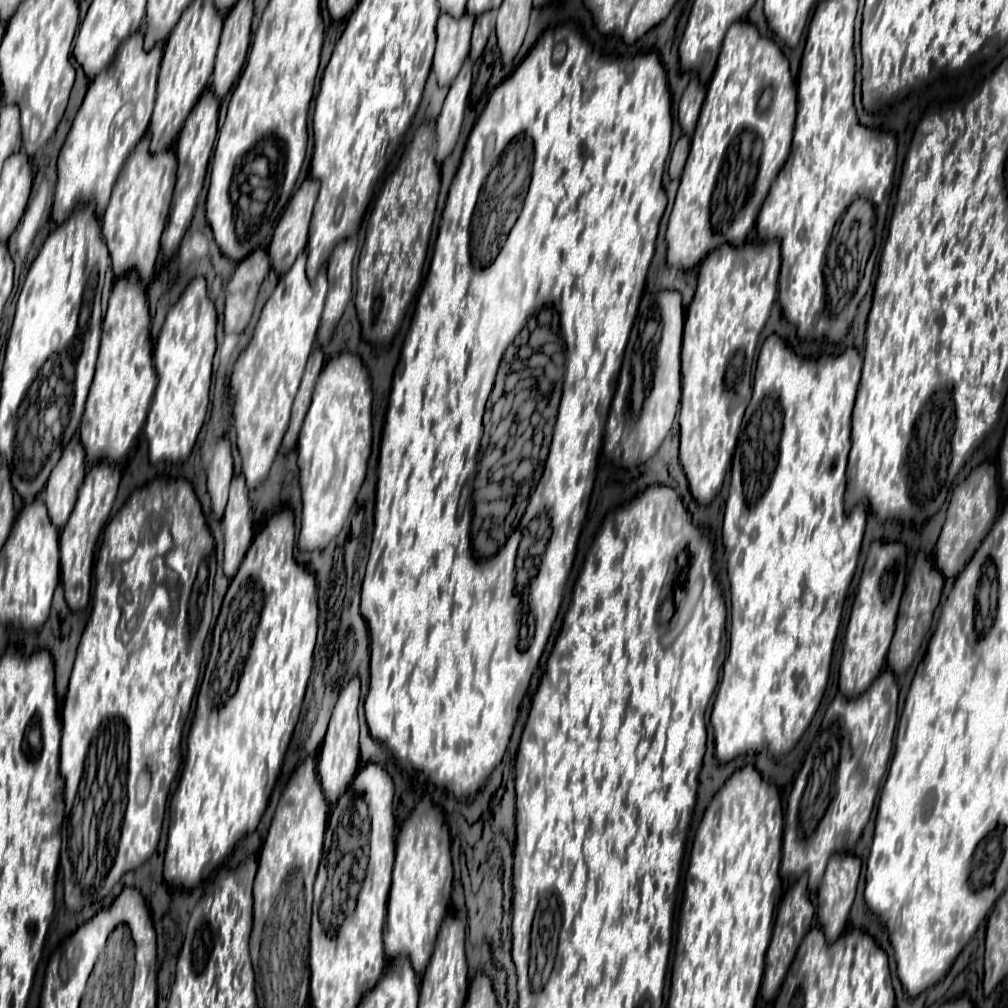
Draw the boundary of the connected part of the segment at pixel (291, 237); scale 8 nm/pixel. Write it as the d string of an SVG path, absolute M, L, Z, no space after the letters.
M306 178L300 188L292 194L288 208L284 210L268 254L272 260L272 268L278 274L284 274L296 260L296 256L306 248L308 242L308 226L312 218L312 208L318 196L318 182L314 178Z

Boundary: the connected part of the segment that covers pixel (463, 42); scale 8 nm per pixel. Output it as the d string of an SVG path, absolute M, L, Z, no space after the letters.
M440 14L436 22L436 52L434 52L434 74L440 86L450 86L456 78L462 62L470 50L470 32L474 18L464 14L462 18L450 18L450 14Z

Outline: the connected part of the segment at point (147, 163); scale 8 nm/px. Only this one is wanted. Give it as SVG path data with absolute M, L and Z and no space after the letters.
M142 136L142 142L134 148L134 154L126 158L126 166L114 184L110 202L102 218L102 234L112 258L112 270L116 276L124 276L128 270L136 270L142 280L152 280L154 264L160 252L160 236L168 220L172 190L176 182L176 154L174 150L150 152L150 138Z

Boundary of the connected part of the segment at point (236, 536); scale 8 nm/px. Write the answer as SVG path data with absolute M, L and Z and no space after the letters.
M234 474L230 482L230 494L222 526L224 526L224 572L226 576L232 578L254 536L252 506L248 500L248 490L242 474Z

